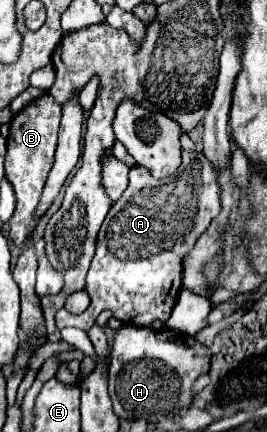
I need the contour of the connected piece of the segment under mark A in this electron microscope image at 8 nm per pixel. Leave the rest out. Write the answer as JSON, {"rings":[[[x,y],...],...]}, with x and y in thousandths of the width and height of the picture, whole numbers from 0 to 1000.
{"rings":[[[760,345],[685,350],[685,377],[640,410],[618,414],[573,414],[543,387],[491,387],[483,433],[468,438],[453,461],[416,475],[393,516],[378,521],[363,544],[363,581],[318,646],[318,674],[341,688],[341,706],[303,729],[266,729],[243,715],[213,720],[213,757],[288,757],[333,766],[371,725],[401,715],[423,725],[431,738],[446,738],[468,752],[551,757],[573,738],[625,743],[685,664],[678,600],[723,576],[745,544],[783,525],[783,516],[820,498],[820,488],[828,433],[813,424],[813,391],[798,387],[798,377],[783,377],[783,368],[768,368]]]}

